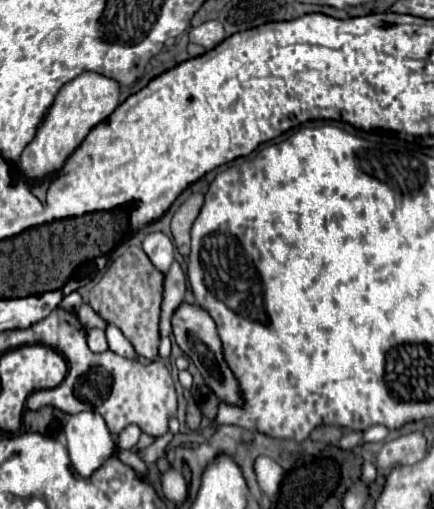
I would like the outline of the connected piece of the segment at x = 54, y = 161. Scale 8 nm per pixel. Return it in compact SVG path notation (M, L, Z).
M84 72L78 78L70 80L62 90L58 92L58 98L54 100L54 106L46 114L34 142L26 146L22 152L22 158L18 162L18 170L32 180L48 178L56 172L60 172L70 158L70 154L82 144L82 140L88 136L88 132L98 126L102 120L106 120L118 106L118 84L112 78L100 76L96 72Z

